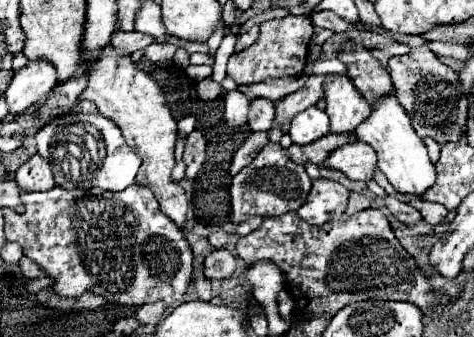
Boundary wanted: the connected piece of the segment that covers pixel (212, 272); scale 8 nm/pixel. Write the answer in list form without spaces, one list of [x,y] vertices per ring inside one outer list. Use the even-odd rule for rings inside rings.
[[[225,248],[213,250],[205,258],[205,270],[203,272],[209,280],[227,280],[235,272],[235,256]]]

